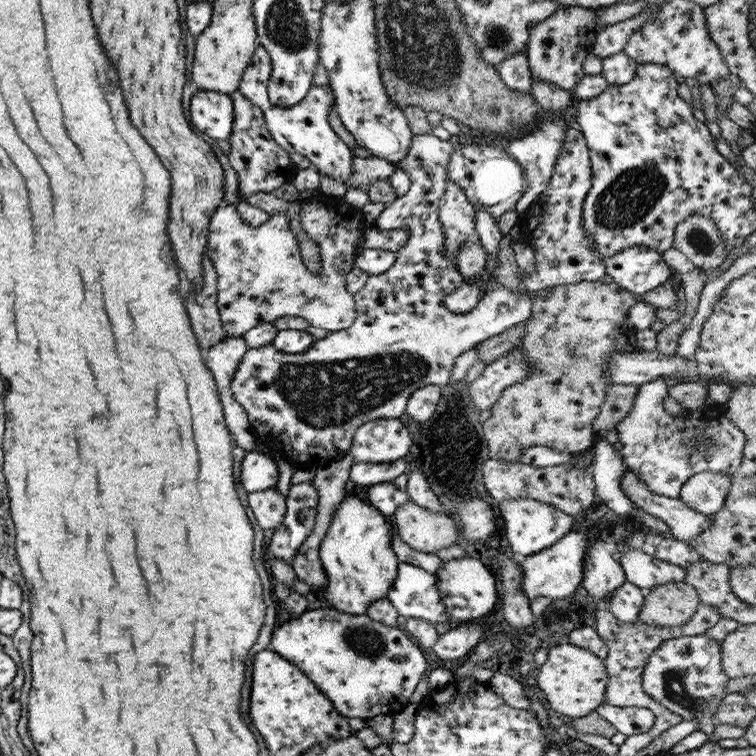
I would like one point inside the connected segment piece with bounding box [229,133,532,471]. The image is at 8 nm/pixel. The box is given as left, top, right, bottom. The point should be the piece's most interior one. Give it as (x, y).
(306, 406)

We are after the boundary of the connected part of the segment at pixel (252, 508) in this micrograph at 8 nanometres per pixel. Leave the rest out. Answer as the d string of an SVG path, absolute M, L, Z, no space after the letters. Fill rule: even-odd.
M273 486L261 492L247 493L246 509L263 530L274 528L285 514L285 500L277 492L277 486Z

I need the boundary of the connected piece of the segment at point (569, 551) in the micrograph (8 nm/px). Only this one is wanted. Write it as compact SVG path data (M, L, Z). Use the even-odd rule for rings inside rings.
M585 530L584 532L569 531L549 548L543 548L531 556L519 558L519 565L523 571L521 589L527 595L527 599L535 599L537 596L553 598L565 598L571 594L583 578L583 560L587 556L587 540L595 540L597 531Z

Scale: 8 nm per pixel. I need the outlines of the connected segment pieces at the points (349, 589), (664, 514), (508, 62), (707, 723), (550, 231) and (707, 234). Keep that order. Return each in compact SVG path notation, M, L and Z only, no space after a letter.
M348 493L335 507L331 522L325 531L322 542L319 544L318 557L327 575L327 586L323 588L323 596L331 608L347 614L363 615L365 609L375 600L386 597L393 580L397 574L399 560L391 549L391 516L385 516L375 509L367 497L361 498L359 494Z
M625 468L619 487L623 495L629 499L635 508L662 520L669 527L668 535L675 540L689 542L697 540L699 534L709 528L709 517L695 512L678 498L657 496L647 490L647 486L635 478L635 474Z
M509 53L507 58L495 67L499 78L507 87L519 94L530 92L530 70L525 53Z
M706 634L678 637L663 642L659 649L651 652L642 675L641 684L645 694L649 695L657 704L667 708L667 711L679 714L682 720L696 719L700 723L697 730L704 732L708 736L707 740L711 740L713 737L712 728L716 724L713 720L714 713L722 698L726 695L724 687L728 679L721 671L720 656L720 646L718 646L716 640L710 640Z
M567 127L547 187L521 212L517 240L530 244L535 258L531 273L519 270L521 284L527 292L581 281L599 281L604 274L604 261L595 251L594 242L584 234L581 218L582 205L590 190L588 154L581 131Z
M687 215L674 229L672 247L699 268L714 269L725 259L725 244L709 217Z

